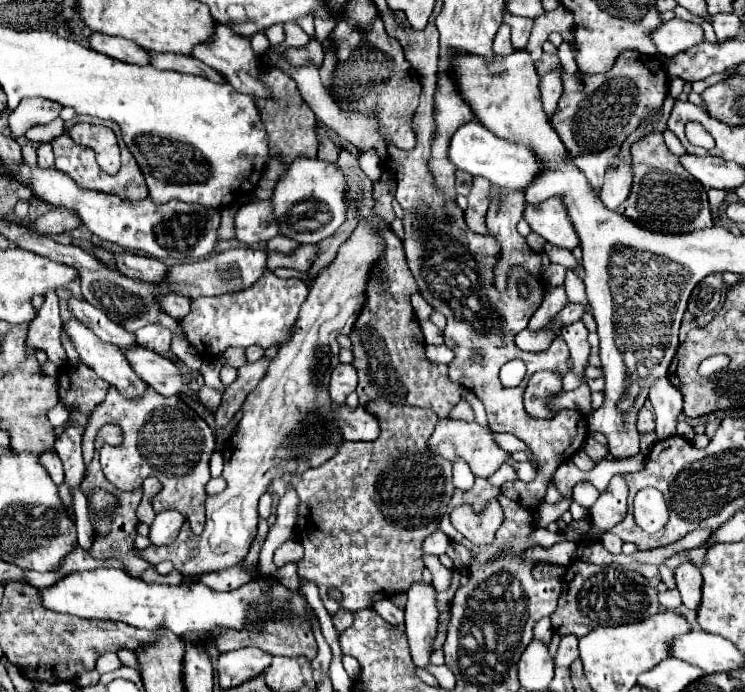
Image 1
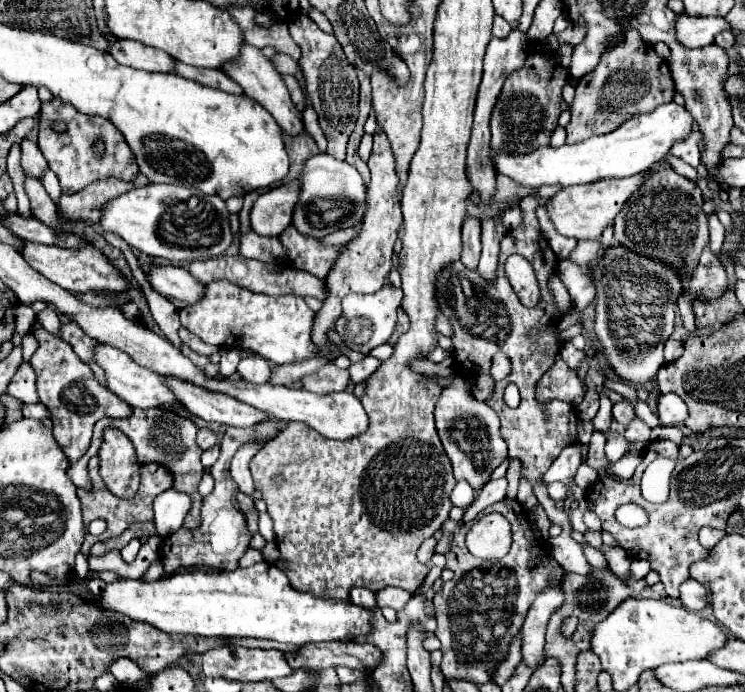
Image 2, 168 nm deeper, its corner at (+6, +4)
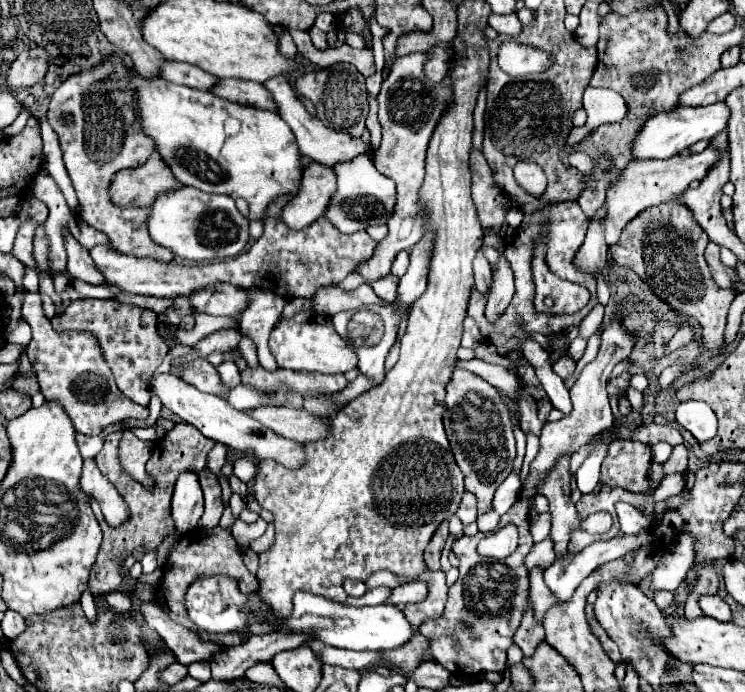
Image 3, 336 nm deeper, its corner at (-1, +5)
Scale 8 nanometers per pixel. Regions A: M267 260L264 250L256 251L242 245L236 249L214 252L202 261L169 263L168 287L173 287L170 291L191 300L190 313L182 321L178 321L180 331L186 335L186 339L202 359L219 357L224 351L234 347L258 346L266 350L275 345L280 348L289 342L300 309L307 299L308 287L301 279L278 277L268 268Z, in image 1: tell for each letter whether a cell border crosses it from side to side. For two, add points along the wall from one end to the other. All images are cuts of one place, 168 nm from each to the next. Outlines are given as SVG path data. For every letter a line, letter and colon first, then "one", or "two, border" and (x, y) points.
A: two, border (269, 269), (256, 282), (246, 288), (234, 292), (199, 296), (191, 300)

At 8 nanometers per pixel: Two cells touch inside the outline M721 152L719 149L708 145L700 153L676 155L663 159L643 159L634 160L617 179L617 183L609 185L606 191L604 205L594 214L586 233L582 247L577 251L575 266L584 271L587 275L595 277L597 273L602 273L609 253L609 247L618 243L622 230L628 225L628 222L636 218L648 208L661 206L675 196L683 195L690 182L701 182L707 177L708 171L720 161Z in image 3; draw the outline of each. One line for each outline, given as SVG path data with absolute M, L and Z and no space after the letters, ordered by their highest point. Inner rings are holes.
M708 145L704 151L700 153L684 155L676 155L670 158L663 159L643 159L634 160L628 166L625 166L624 171L621 171L621 176L617 179L617 183L609 185L606 191L604 207L607 211L603 219L605 230L605 242L609 247L618 243L622 230L628 225L628 222L636 218L648 208L661 206L675 196L683 195L690 182L701 182L707 177L708 171L720 161L721 152L719 149Z
M604 206L594 214L592 220L589 220L590 224L586 233L586 237L582 244L582 247L577 251L575 258L575 266L577 269L584 271L587 275L595 277L597 273L602 273L609 253L609 246L605 242L605 230L603 225L603 219L606 216L607 211Z

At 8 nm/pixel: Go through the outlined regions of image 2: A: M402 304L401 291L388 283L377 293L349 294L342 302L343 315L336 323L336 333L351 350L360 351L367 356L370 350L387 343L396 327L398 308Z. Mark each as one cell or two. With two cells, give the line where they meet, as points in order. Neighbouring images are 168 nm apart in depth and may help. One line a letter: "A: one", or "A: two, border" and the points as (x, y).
A: one

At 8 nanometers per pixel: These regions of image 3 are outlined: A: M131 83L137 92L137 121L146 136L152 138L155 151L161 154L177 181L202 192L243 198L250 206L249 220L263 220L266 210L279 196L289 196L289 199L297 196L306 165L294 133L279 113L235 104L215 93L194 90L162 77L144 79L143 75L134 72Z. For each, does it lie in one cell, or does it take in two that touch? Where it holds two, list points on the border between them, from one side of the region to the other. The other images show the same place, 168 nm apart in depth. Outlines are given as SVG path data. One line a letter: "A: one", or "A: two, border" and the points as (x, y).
A: one

